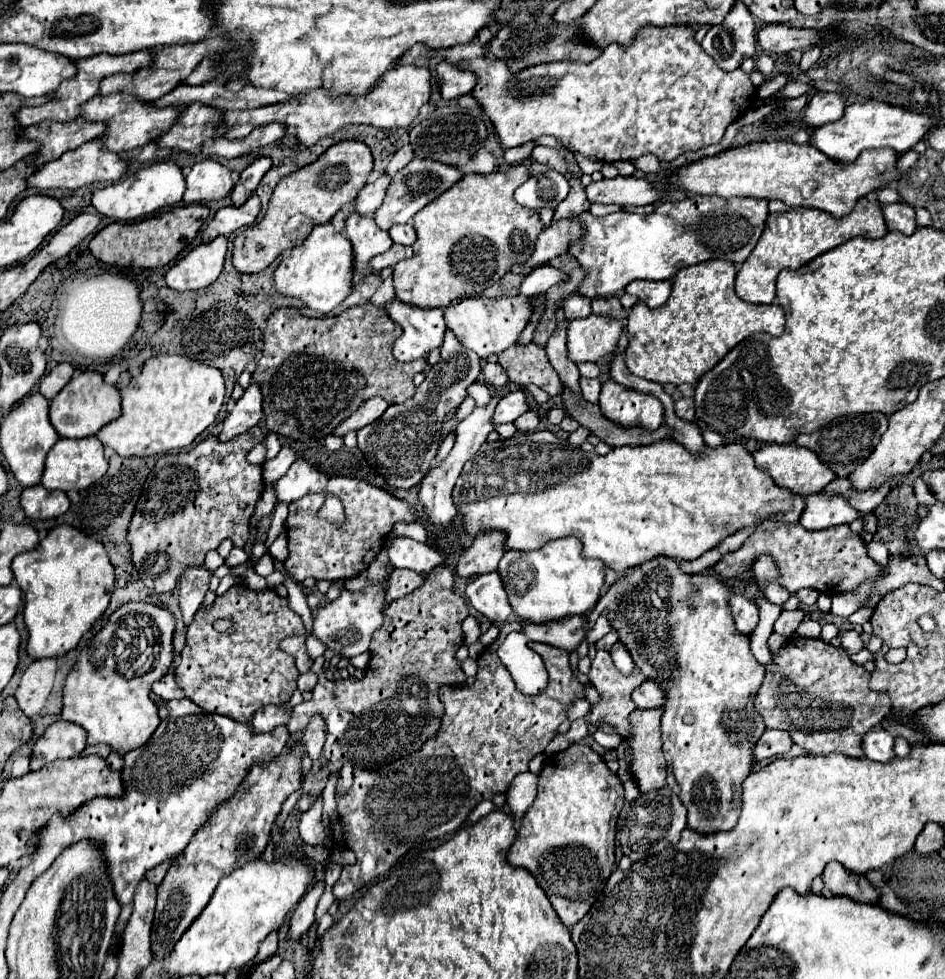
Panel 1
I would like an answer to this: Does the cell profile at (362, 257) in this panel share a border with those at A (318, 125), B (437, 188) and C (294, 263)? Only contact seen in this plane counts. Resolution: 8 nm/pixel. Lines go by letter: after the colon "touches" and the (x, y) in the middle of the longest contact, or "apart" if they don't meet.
A: apart
B: touches (378, 225)
C: touches (352, 249)

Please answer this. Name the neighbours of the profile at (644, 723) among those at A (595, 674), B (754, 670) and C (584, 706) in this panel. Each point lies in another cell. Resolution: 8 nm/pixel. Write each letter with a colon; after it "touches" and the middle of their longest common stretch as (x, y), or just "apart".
A: touches (631, 724)
B: touches (661, 735)
C: apart

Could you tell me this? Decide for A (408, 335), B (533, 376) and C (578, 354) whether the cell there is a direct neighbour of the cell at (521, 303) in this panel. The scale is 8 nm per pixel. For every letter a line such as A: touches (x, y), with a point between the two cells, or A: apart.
A: touches (444, 320)
B: touches (507, 348)
C: apart

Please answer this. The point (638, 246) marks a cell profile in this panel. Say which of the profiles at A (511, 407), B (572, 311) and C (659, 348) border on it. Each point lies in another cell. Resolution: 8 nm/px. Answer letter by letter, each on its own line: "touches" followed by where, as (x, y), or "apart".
A: apart
B: touches (584, 295)
C: touches (705, 260)

